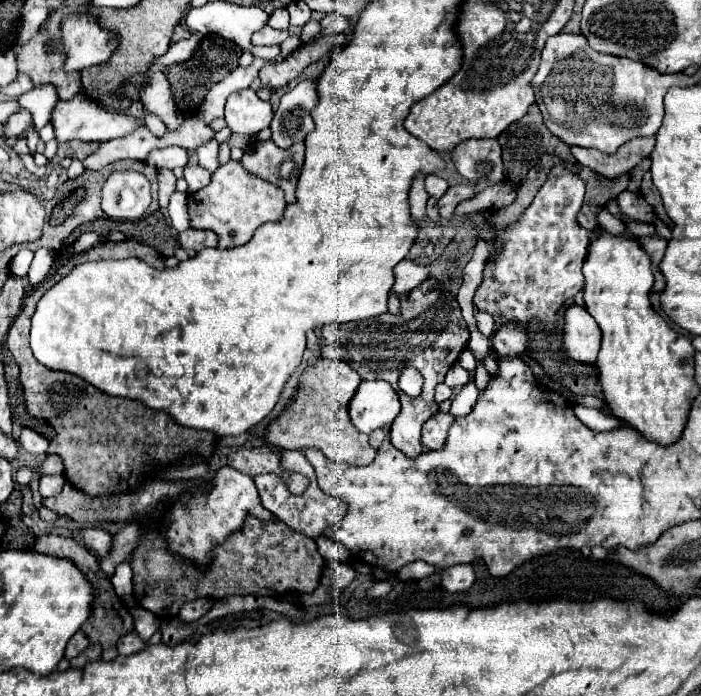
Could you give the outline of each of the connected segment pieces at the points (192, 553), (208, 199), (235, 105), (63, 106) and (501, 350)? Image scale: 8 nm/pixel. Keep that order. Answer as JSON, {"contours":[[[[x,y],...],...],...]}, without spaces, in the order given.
{"contours":[[[[222,466],[212,480],[206,484],[206,490],[194,492],[190,496],[182,496],[174,502],[174,506],[166,512],[162,524],[166,530],[164,538],[174,556],[180,556],[182,560],[192,562],[194,568],[208,568],[212,562],[214,548],[218,544],[226,542],[230,534],[238,532],[244,526],[244,520],[248,516],[254,516],[264,522],[274,522],[276,516],[266,510],[260,504],[260,498],[256,496],[256,486],[250,476],[238,472],[232,466]]],[[[232,160],[220,166],[212,174],[212,182],[206,188],[190,194],[188,200],[190,226],[200,230],[214,230],[220,238],[218,248],[236,248],[246,244],[260,224],[280,222],[284,216],[284,208],[286,200],[282,188],[246,172],[242,164]]],[[[244,88],[228,96],[224,118],[238,134],[258,134],[270,126],[272,108],[270,102],[260,100],[252,88]]],[[[78,94],[76,98],[72,98],[68,102],[60,100],[58,108],[54,108],[54,112],[52,112],[52,124],[56,130],[56,140],[60,140],[60,142],[74,140],[74,138],[78,138],[82,142],[106,142],[106,140],[114,140],[114,138],[124,138],[142,126],[136,116],[126,114],[126,112],[104,110],[96,102],[84,100],[82,94]]],[[[502,324],[492,342],[498,356],[516,356],[528,350],[524,324]]]]}

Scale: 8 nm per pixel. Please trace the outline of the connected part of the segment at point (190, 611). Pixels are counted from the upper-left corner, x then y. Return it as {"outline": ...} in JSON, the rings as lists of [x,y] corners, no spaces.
{"outline":[[[205,599],[204,604],[189,604],[185,603],[180,609],[180,618],[184,622],[196,622],[200,616],[204,616],[208,610],[212,607],[212,599]]]}

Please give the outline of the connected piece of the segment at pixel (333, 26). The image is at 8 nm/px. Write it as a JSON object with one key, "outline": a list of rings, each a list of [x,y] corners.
{"outline":[[[332,12],[332,14],[326,14],[324,20],[320,22],[322,24],[322,30],[324,34],[340,34],[340,32],[348,32],[352,26],[350,26],[350,20]]]}

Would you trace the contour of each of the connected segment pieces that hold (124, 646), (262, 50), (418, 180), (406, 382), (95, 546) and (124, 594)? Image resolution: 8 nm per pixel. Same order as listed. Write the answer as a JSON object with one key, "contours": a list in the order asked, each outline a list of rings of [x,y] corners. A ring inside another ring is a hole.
{"contours":[[[[132,632],[132,634],[126,634],[126,636],[122,636],[122,638],[118,640],[118,654],[130,656],[130,654],[140,652],[144,646],[146,646],[146,644],[140,640],[140,636],[138,636],[136,632]]],[[[254,46],[252,54],[258,58],[266,58],[266,60],[274,60],[280,54],[278,46]]],[[[418,172],[412,182],[412,188],[410,188],[410,210],[412,210],[414,218],[420,218],[420,220],[424,218],[426,200],[428,200],[428,194],[424,190],[424,176],[422,176],[422,172]]],[[[404,368],[398,380],[398,386],[402,392],[406,392],[408,396],[418,396],[420,386],[422,386],[422,376],[418,370],[414,368]]],[[[82,528],[82,542],[84,546],[96,556],[106,558],[114,546],[114,536],[104,528]]],[[[128,562],[118,564],[116,572],[110,578],[116,594],[124,600],[124,602],[132,602],[134,600],[134,584],[132,584],[132,568]]]]}

